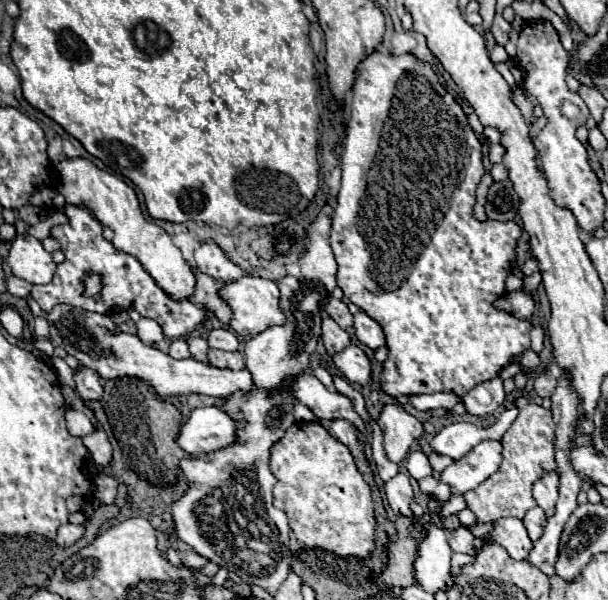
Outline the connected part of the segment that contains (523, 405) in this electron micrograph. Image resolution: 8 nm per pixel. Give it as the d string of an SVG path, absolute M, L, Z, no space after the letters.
M520 398L516 402L520 408L518 418L512 422L512 426L502 436L502 464L500 468L484 480L478 488L464 494L466 506L474 512L478 524L488 524L504 516L524 518L524 514L536 506L532 498L532 486L546 474L546 470L558 470L558 464L554 462L554 420L550 410L528 402Z

